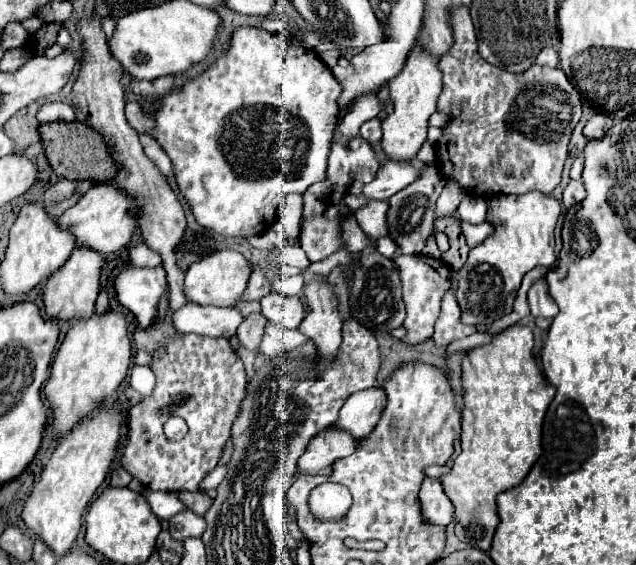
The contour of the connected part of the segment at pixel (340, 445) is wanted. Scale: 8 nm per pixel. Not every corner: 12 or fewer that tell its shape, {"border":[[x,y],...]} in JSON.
{"border":[[331,426],[309,442],[295,474],[329,468],[355,450]]}

